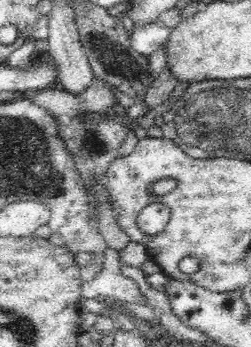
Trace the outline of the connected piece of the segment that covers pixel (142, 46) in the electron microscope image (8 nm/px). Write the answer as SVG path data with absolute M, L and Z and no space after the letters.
M157 22L134 25L129 35L129 42L136 52L148 56L168 40L171 32L172 27Z

